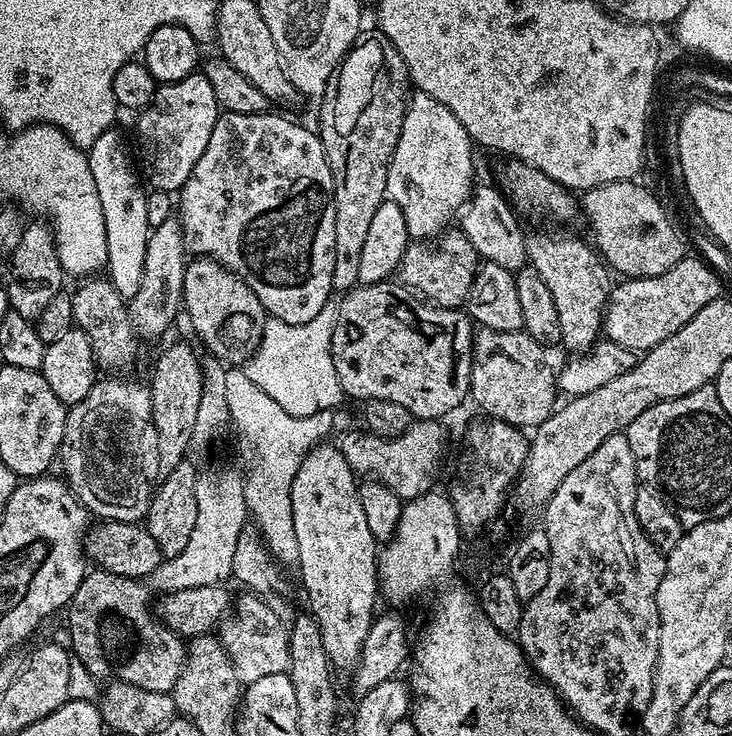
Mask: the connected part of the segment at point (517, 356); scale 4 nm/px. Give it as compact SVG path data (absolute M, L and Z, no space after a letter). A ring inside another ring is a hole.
M477 327L472 338L470 370L471 403L481 408L485 417L505 420L521 430L535 429L557 407L558 376L544 357L545 345L523 330L503 332Z

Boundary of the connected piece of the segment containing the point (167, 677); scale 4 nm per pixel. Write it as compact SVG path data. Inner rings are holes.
M103 570L89 571L66 609L67 643L79 667L81 664L100 682L121 680L147 692L171 693L186 663L186 644L161 623L152 599L153 593L139 580Z

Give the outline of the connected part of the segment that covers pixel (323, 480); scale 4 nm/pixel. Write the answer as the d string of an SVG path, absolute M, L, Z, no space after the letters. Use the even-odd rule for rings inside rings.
M323 442L309 450L298 472L292 488L294 533L297 538L297 558L300 566L300 580L308 595L310 614L322 634L322 646L329 661L337 669L351 669L360 659L360 651L366 642L366 634L372 629L372 622L378 597L378 542L370 534L370 525L362 510L358 476L346 462L335 443Z

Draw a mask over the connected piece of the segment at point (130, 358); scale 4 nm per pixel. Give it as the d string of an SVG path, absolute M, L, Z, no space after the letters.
M96 274L91 278L79 281L76 289L71 289L72 305L74 306L75 327L81 328L88 335L92 353L97 365L104 368L128 368L136 360L136 344L138 337L132 329L132 319L128 313L128 304L118 294L112 281L103 275Z

